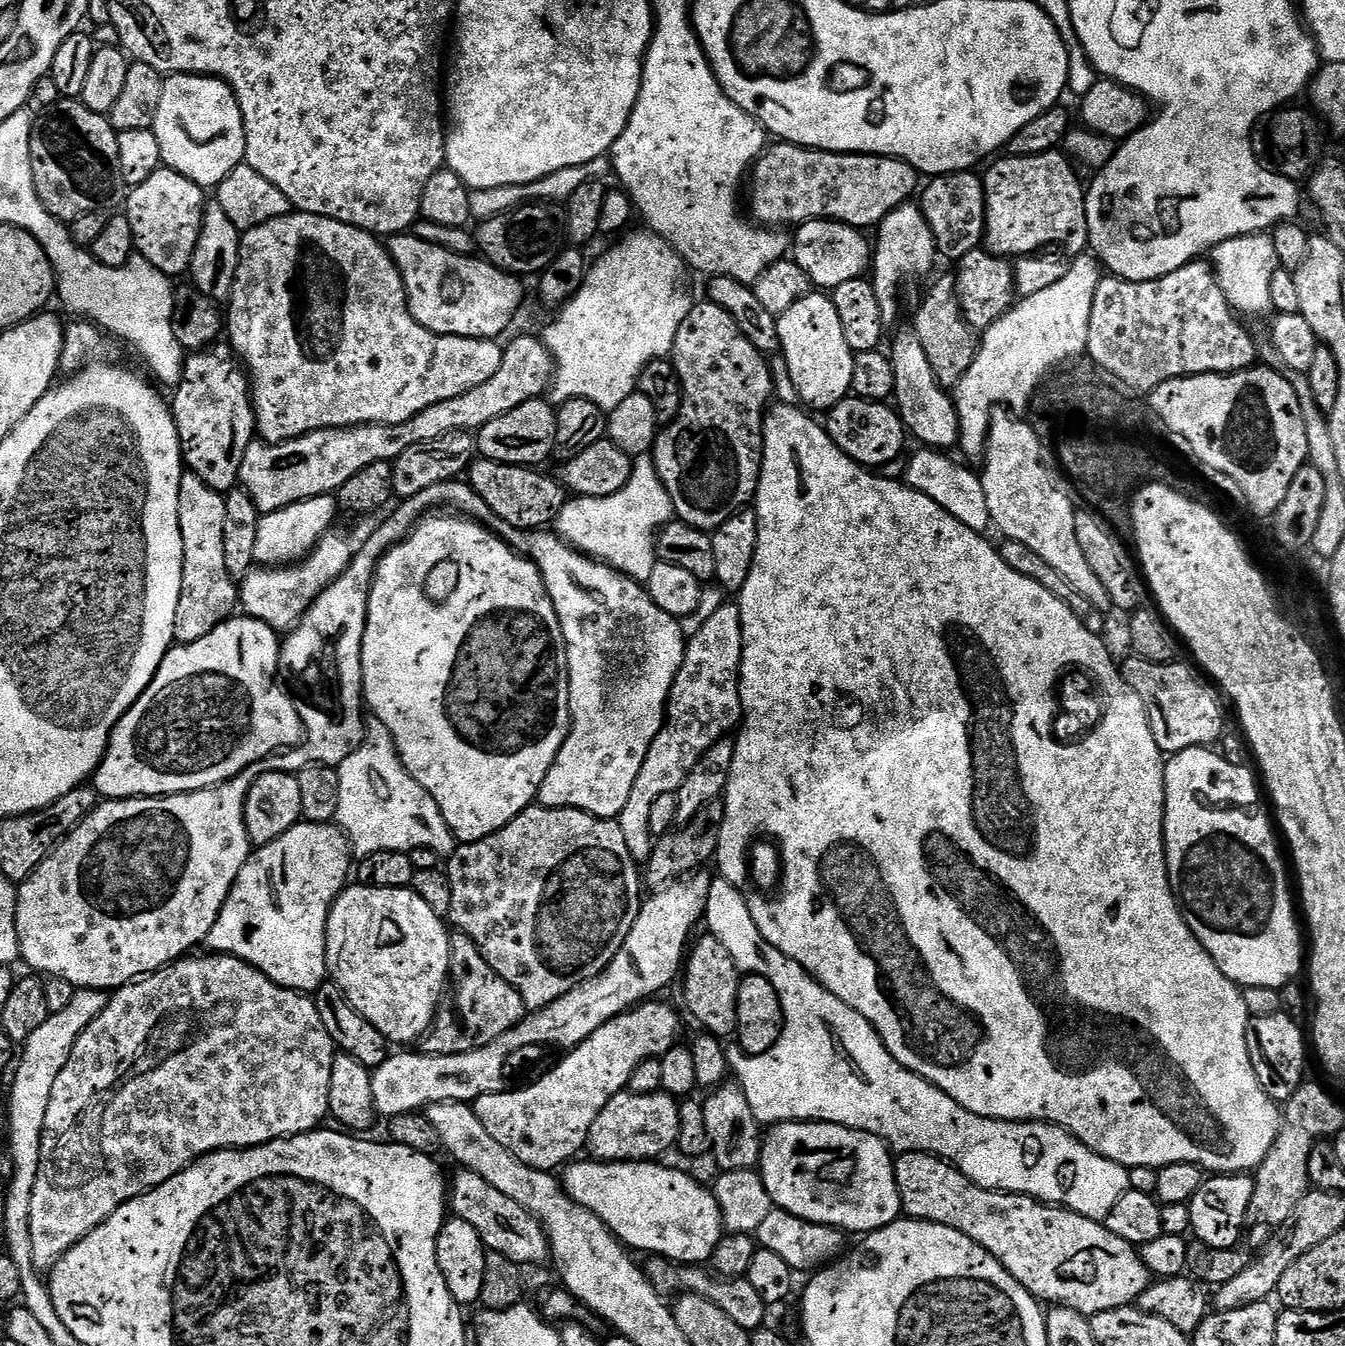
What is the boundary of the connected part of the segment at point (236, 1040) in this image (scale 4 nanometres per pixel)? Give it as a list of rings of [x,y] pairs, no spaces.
[[[189,954],[181,959],[174,960],[172,963],[167,964],[166,967],[159,968],[156,972],[150,972],[147,976],[141,976],[140,979],[124,985],[123,988],[115,989],[111,993],[106,1010],[102,1010],[102,1014],[98,1014],[98,1018],[94,1018],[94,1022],[90,1022],[90,1026],[86,1026],[84,1033],[74,1042],[70,1058],[66,1062],[66,1066],[62,1066],[62,1074],[58,1074],[58,1079],[54,1082],[54,1090],[50,1090],[46,1122],[40,1135],[40,1161],[38,1162],[38,1176],[34,1182],[34,1198],[30,1201],[29,1220],[32,1265],[37,1270],[43,1270],[43,1268],[44,1270],[50,1270],[64,1253],[73,1248],[82,1238],[91,1234],[99,1224],[106,1222],[106,1218],[110,1218],[110,1214],[114,1214],[114,1210],[118,1210],[123,1204],[134,1199],[135,1196],[140,1196],[144,1192],[150,1191],[151,1188],[162,1186],[162,1182],[166,1182],[171,1176],[176,1176],[183,1168],[187,1168],[188,1165],[193,1164],[200,1157],[207,1156],[209,1152],[223,1152],[229,1148],[257,1148],[258,1145],[268,1144],[272,1140],[282,1140],[290,1136],[303,1136],[306,1132],[317,1131],[323,1125],[320,1123],[326,1120],[328,1116],[328,1099],[330,1098],[330,1074],[332,1073],[334,1058],[338,1055],[338,1049],[330,1038],[330,1034],[326,1034],[326,1026],[322,1026],[322,1018],[318,1015],[318,1006],[315,999],[303,992],[295,992],[292,988],[278,986],[273,980],[266,978],[266,974],[262,974],[257,968],[242,962],[236,956],[196,955]]]

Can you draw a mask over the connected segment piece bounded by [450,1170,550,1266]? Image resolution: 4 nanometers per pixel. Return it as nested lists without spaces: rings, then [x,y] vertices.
[[[467,1170],[457,1171],[457,1176],[450,1180],[450,1212],[455,1219],[470,1222],[474,1230],[482,1238],[485,1249],[498,1254],[506,1254],[506,1258],[515,1264],[548,1264],[550,1249],[548,1236],[544,1228],[518,1202],[506,1198],[502,1190],[494,1190],[486,1178]]]

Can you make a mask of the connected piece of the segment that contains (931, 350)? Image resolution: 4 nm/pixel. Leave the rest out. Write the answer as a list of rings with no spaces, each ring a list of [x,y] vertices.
[[[951,279],[938,281],[925,294],[924,301],[916,312],[914,335],[918,338],[918,342],[922,342],[922,350],[926,350],[926,362],[930,362],[930,370],[936,375],[940,387],[945,390],[955,389],[974,362],[978,340],[960,313],[960,305],[956,302]]]

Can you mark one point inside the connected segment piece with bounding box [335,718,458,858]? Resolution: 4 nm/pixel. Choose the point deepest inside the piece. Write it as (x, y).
(381, 806)

